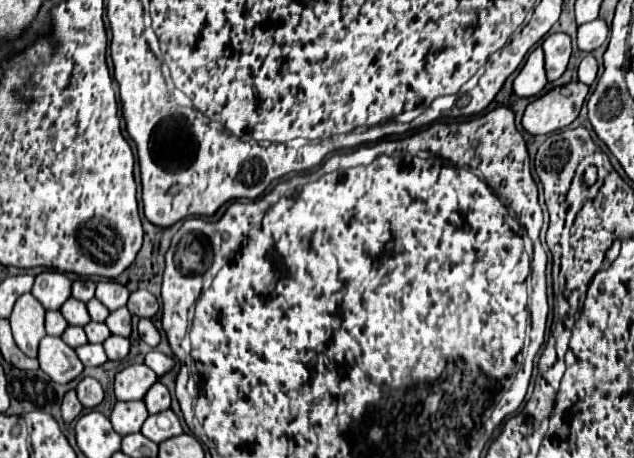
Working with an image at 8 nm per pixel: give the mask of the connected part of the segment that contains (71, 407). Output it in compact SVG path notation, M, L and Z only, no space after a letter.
M67 391L65 397L63 397L63 403L61 403L61 415L63 415L63 421L73 421L79 417L79 413L83 411L83 405L79 403L75 391Z

